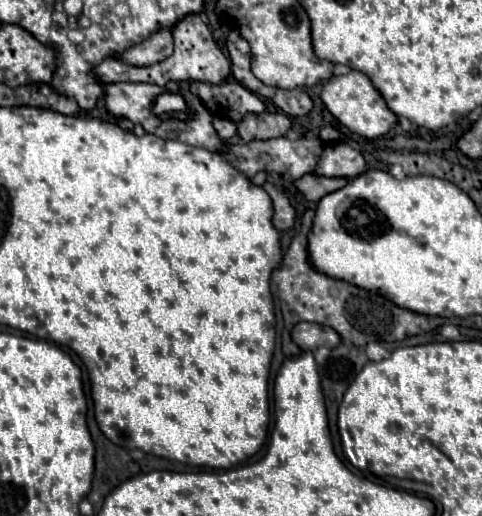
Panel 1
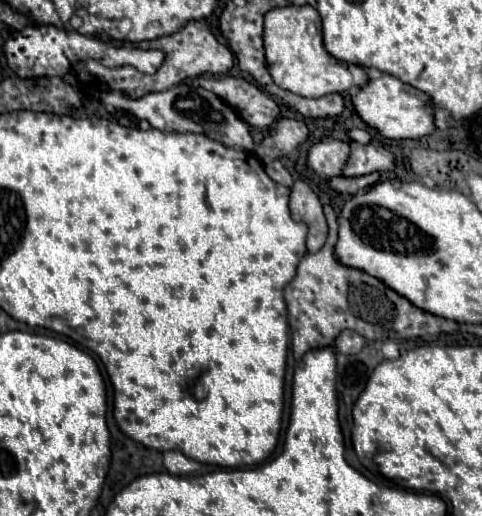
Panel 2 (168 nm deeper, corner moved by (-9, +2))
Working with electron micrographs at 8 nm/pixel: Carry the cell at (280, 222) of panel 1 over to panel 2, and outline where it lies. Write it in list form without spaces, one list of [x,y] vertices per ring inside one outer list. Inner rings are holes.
[[[295,180],[291,186],[291,214],[295,220],[301,220],[309,226],[307,234],[307,252],[317,252],[327,240],[327,220],[323,206],[309,184]]]

